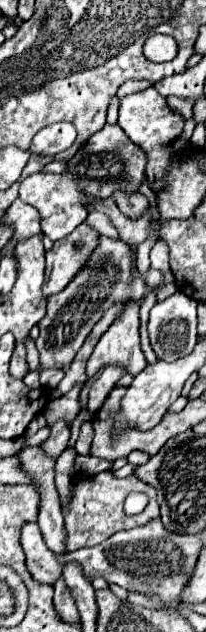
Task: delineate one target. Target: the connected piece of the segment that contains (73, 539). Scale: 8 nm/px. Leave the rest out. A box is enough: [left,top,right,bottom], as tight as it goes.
[64,471,160,551]

